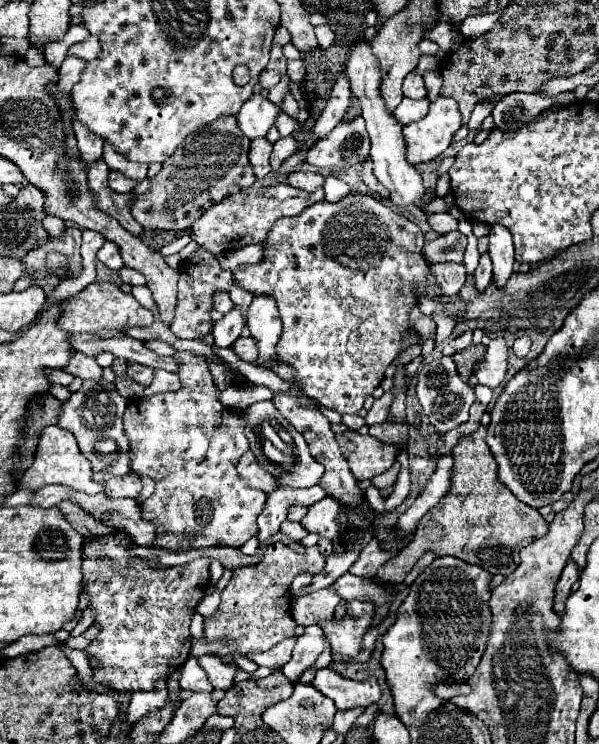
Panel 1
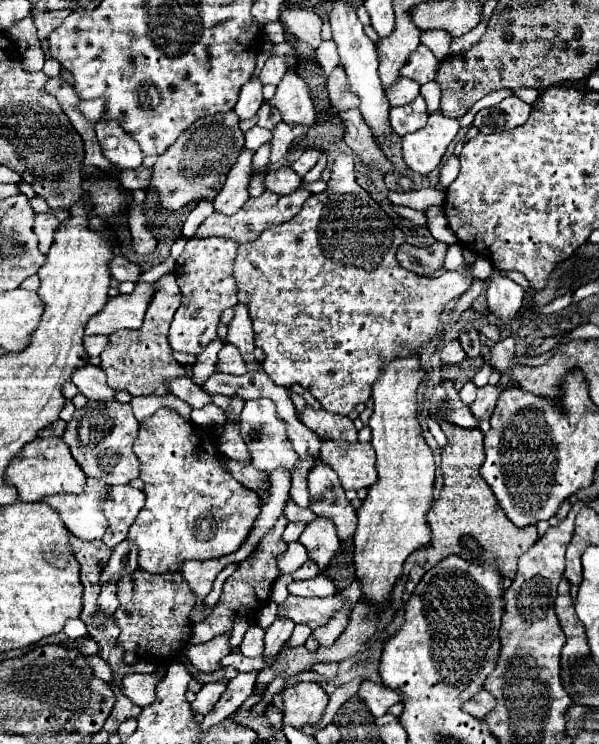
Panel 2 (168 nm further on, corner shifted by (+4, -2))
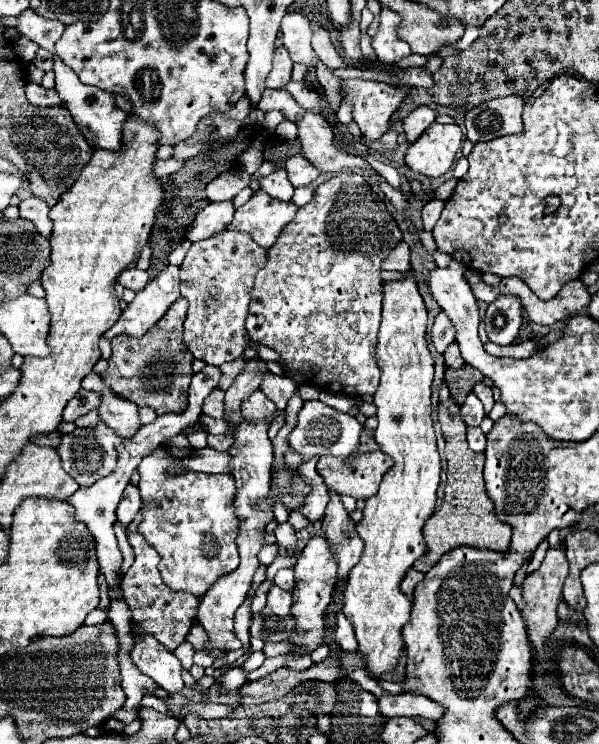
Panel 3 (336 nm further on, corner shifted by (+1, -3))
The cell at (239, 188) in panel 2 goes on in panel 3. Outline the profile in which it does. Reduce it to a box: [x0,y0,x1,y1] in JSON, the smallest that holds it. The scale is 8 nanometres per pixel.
[187,202,235,242]

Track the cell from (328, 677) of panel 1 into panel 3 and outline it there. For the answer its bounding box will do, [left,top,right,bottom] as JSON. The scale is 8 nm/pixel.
[379,694,445,722]

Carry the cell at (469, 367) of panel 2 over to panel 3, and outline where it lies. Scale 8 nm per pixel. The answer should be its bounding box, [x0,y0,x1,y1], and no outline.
[445,366,485,406]

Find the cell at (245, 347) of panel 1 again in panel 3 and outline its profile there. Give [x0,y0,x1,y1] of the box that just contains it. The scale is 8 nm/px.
[217,358,245,390]

